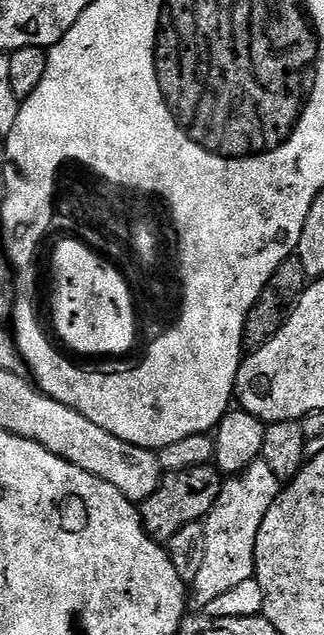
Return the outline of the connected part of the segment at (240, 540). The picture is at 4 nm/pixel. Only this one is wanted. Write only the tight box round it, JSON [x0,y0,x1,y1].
[188,459,279,611]

